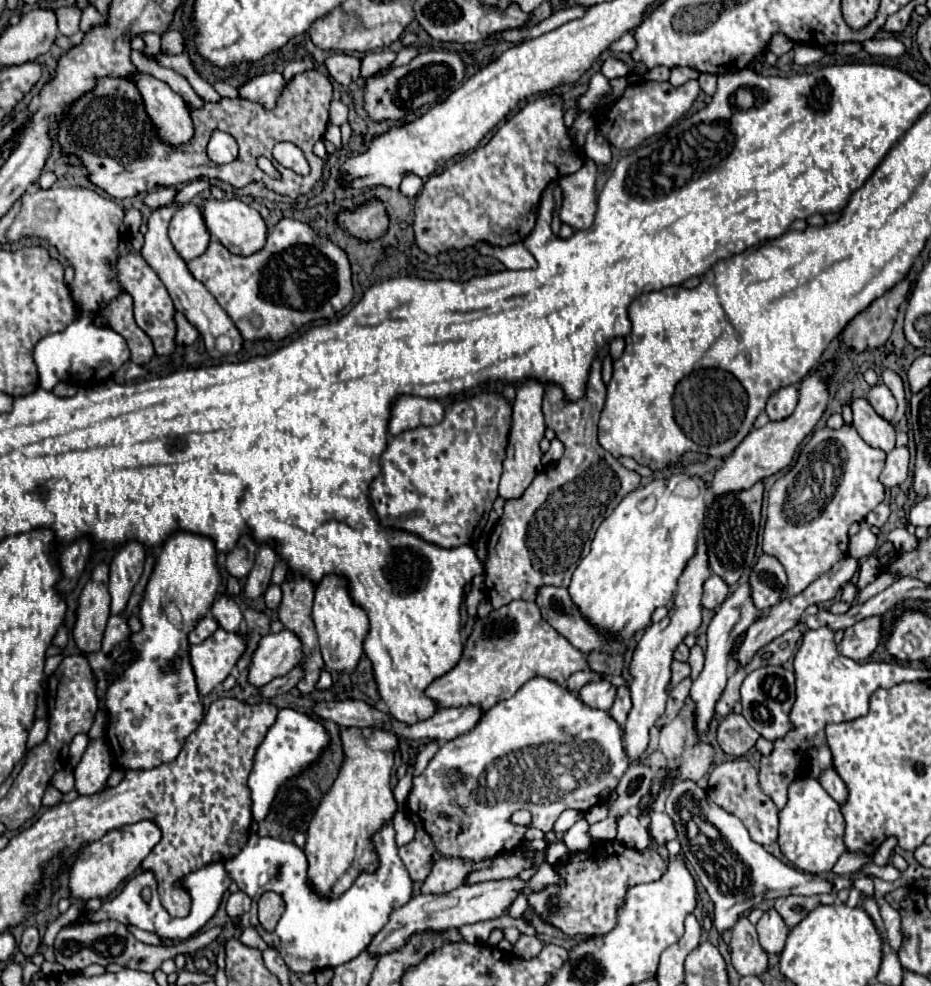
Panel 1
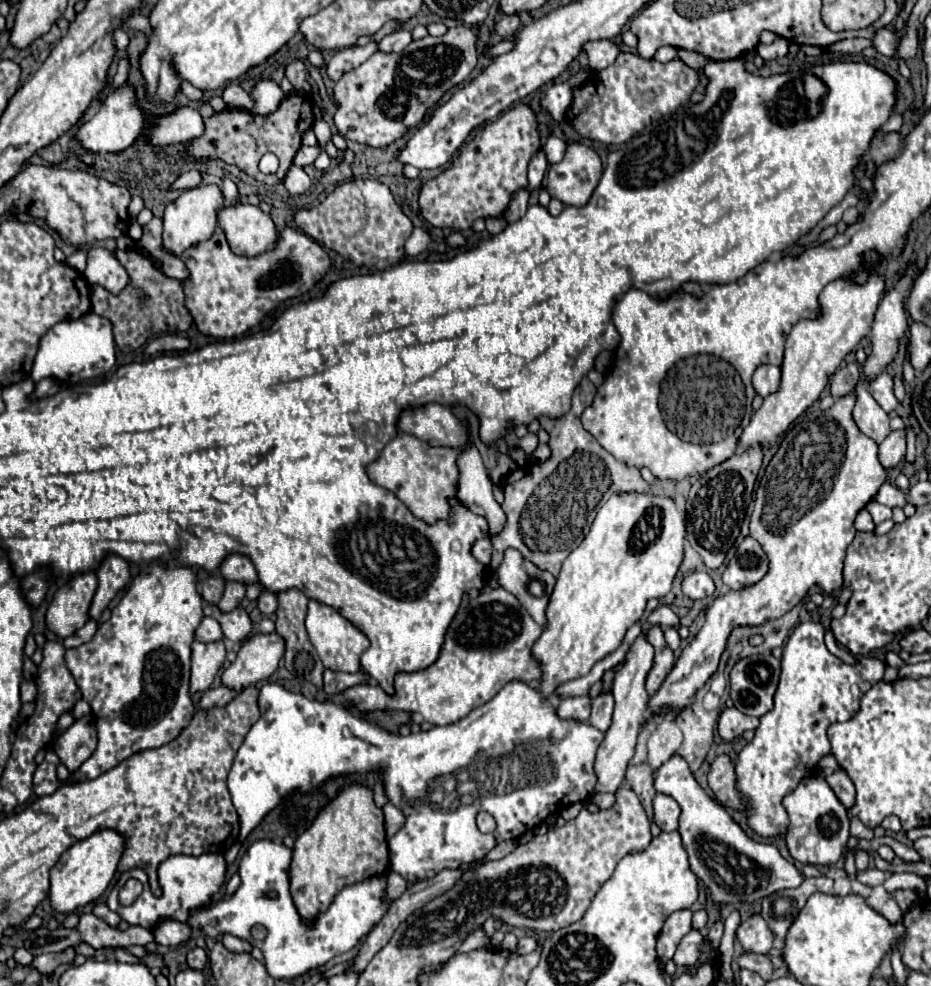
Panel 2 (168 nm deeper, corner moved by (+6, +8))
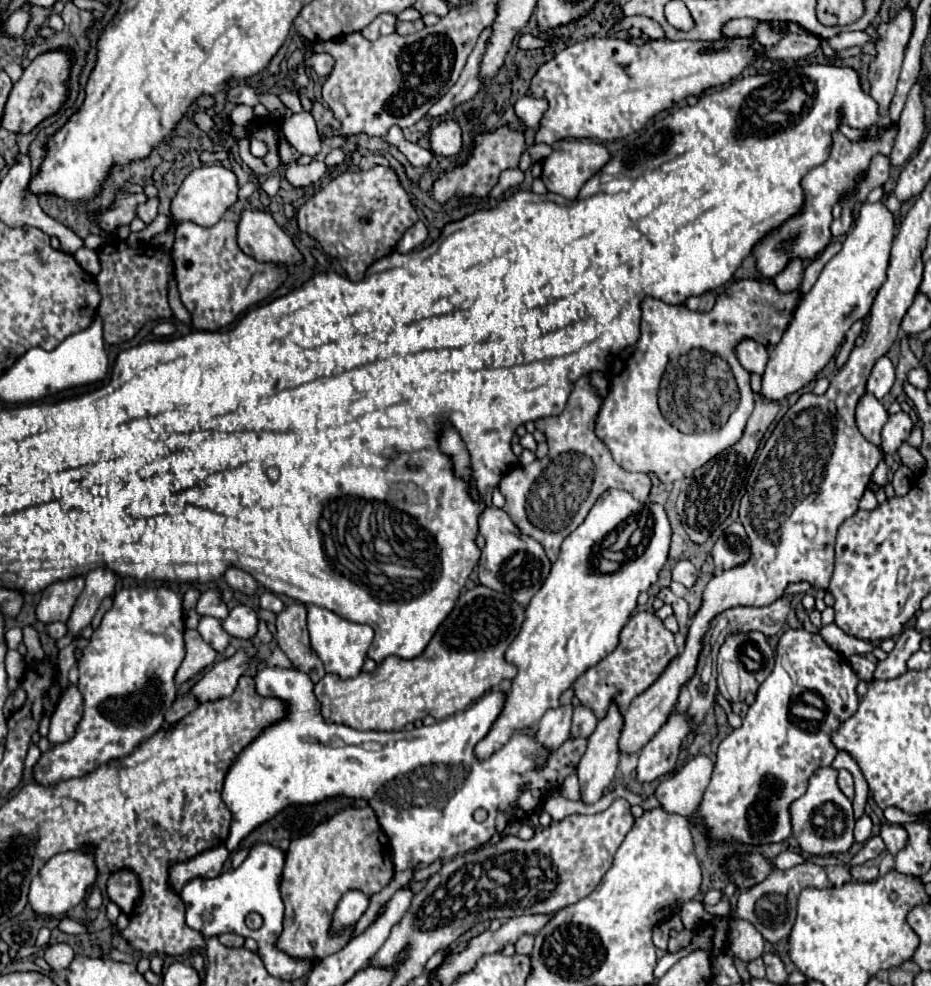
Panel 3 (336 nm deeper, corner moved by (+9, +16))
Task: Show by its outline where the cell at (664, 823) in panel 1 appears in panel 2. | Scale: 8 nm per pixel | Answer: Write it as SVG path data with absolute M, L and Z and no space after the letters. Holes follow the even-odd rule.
M656 794L654 798L654 822L664 832L674 832L678 828L678 816L680 808L678 804L664 794Z

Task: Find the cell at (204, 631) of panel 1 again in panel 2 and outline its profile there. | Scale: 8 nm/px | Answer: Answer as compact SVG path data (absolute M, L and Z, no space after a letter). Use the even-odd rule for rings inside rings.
M206 616L206 618L200 622L200 626L196 628L194 638L196 638L198 642L216 642L216 640L220 640L220 638L224 638L224 636L222 636L222 630L220 630L220 624L218 624L212 616Z

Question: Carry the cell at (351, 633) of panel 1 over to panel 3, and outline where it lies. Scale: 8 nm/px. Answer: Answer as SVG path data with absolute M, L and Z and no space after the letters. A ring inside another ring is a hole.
M307 606L307 622L309 622L309 636L311 636L311 648L321 658L325 670L329 674L337 674L339 678L347 680L361 672L363 662L367 658L367 650L373 642L373 628L367 624L349 622L341 616L337 616L331 610L319 608L319 606Z

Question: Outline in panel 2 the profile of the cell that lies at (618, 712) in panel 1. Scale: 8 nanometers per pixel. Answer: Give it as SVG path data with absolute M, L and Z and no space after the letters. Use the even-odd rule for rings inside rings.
M602 692L600 696L596 696L592 700L592 714L588 718L588 722L592 726L596 726L598 730L606 732L612 724L612 708L614 708L614 696L612 692Z

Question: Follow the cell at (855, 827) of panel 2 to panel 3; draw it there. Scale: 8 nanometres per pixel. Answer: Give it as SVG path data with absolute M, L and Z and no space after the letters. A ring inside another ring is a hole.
M839 770L839 788L849 800L853 800L853 776L847 770Z

